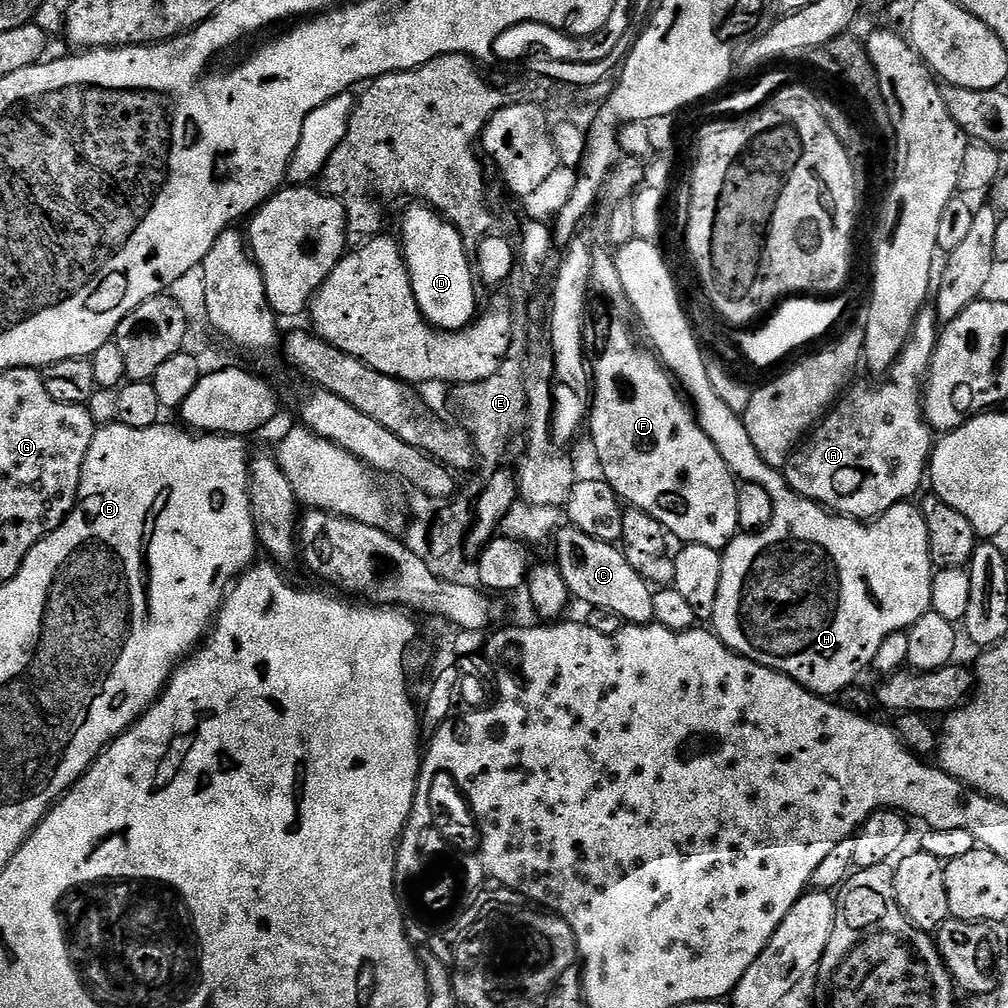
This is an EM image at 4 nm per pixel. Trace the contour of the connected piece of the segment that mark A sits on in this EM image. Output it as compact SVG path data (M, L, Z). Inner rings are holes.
M926 306L918 314L916 324L912 328L912 335L908 337L908 345L900 352L899 358L892 363L891 372L883 377L884 384L860 384L857 388L849 387L843 393L842 399L821 419L816 425L814 431L797 447L792 453L792 457L788 460L788 465L782 469L786 482L800 496L812 500L815 504L822 505L829 512L834 512L838 516L848 516L852 520L863 520L871 522L876 517L881 516L886 510L890 510L896 504L902 504L913 499L912 495L920 488L920 483L925 483L926 469L930 464L930 457L934 447L934 433L928 426L928 421L924 419L924 406L922 397L924 394L924 385L928 378L928 367L932 361L932 355L936 349L936 337L938 335L938 321L935 311L931 307Z

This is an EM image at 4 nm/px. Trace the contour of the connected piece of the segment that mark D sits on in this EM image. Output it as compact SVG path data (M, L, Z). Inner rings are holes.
M412 202L405 208L400 224L400 244L420 312L429 324L440 331L459 332L467 328L478 314L474 284L476 274L471 257L465 252L461 234L429 205Z

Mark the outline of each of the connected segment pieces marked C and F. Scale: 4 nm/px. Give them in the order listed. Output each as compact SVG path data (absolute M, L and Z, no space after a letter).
M571 526L559 528L555 540L558 554L556 564L573 599L579 599L587 607L610 610L628 624L653 621L653 589L626 561L623 549L616 544L594 539Z
M612 324L608 328L608 341L605 342L604 349L600 352L600 357L596 361L594 359L591 361L590 371L594 387L590 401L590 428L592 424L590 437L598 450L598 458L600 459L599 471L602 473L603 479L608 481L608 485L616 491L616 495L620 497L625 505L650 514L650 518L657 520L675 539L677 536L680 542L684 544L701 544L702 546L723 550L728 547L731 540L740 532L738 494L736 493L738 481L726 466L726 462L722 462L722 454L718 454L718 450L714 450L714 442L710 442L710 438L706 438L702 426L696 421L693 409L686 403L681 389L674 383L669 370L660 363L659 359L647 347L644 348L639 348L636 345L635 338L622 325Z

